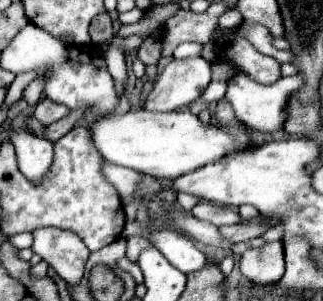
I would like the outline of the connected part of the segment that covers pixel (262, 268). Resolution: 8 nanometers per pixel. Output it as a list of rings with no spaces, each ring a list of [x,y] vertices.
[[[271,242],[261,248],[249,248],[239,258],[241,274],[253,284],[271,284],[283,278],[285,256],[283,244]]]

